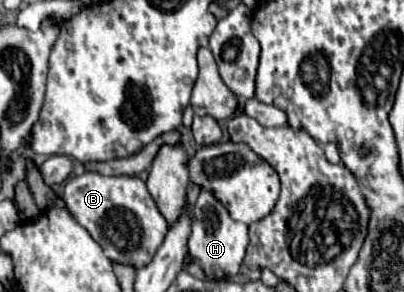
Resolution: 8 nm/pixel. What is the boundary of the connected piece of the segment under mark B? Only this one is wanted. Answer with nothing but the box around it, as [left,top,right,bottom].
[63,171,167,269]

